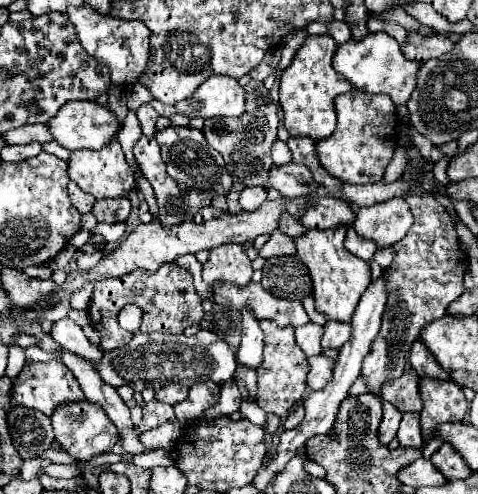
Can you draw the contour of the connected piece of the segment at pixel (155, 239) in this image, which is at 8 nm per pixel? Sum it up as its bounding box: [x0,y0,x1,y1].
[53,173,307,303]

